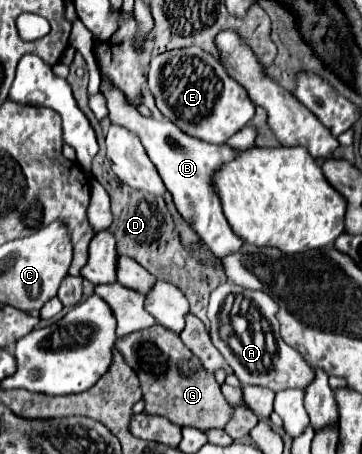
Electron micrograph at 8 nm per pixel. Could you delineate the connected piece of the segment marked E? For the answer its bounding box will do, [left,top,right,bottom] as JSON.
[148,47,254,143]

